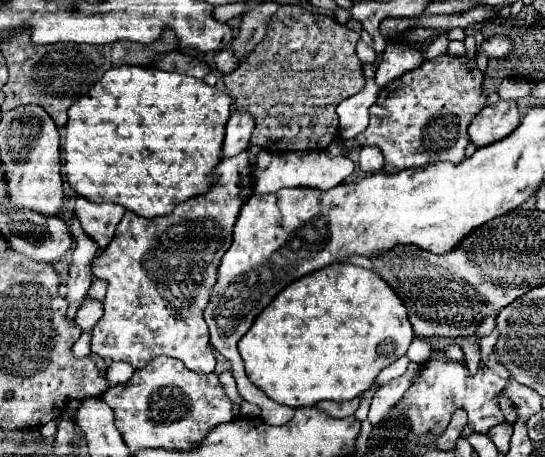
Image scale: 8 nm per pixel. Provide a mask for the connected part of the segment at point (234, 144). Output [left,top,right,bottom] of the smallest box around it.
[223,111,253,157]

